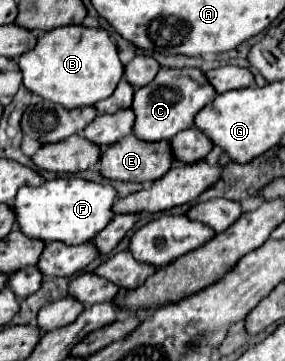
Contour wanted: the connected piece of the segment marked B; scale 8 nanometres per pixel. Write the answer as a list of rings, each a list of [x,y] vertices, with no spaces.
[[[62,26],[40,34],[36,46],[20,56],[18,66],[24,76],[24,86],[32,94],[64,108],[92,106],[98,100],[108,98],[124,74],[110,34],[102,28],[86,26]]]

